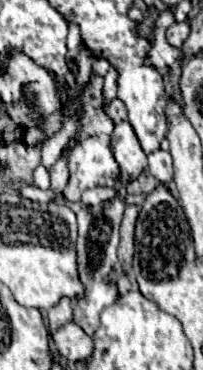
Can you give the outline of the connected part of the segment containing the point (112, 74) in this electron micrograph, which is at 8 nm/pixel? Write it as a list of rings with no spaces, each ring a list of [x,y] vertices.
[[[111,66],[109,72],[105,74],[105,88],[103,88],[103,96],[107,98],[107,104],[115,98],[117,94],[117,78],[119,78],[119,72]]]

